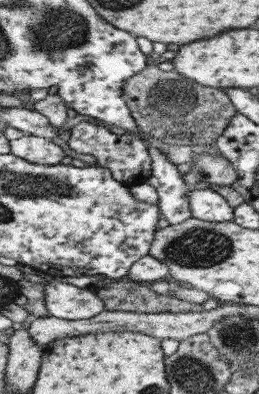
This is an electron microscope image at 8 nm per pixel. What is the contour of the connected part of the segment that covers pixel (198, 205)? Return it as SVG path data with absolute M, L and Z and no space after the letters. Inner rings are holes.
M213 187L201 190L190 190L185 192L189 201L191 216L197 220L207 222L231 222L233 208L220 194L214 191Z

